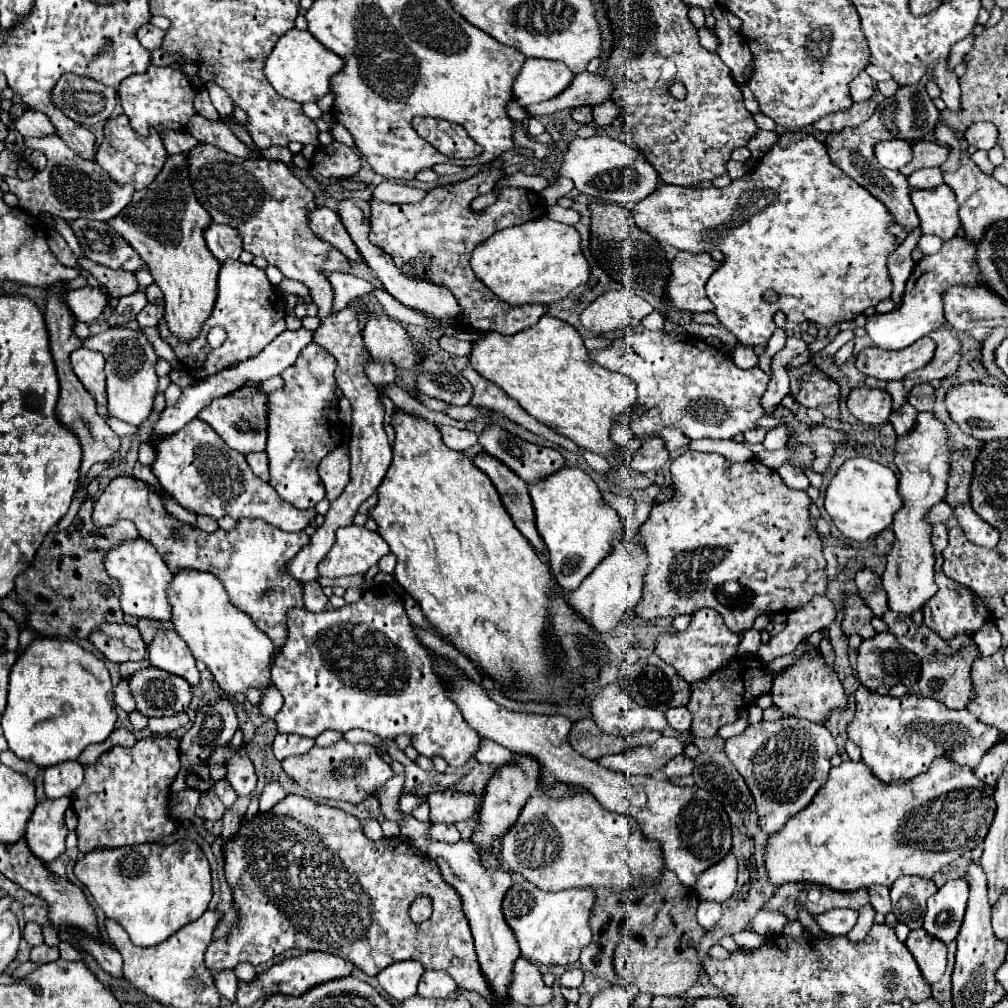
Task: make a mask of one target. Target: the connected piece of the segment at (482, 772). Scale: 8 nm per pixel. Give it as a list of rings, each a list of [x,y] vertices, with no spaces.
[[[474,764],[472,770],[456,784],[452,784],[448,790],[462,790],[462,792],[474,792],[474,794],[482,794],[486,782],[492,776],[492,768],[490,766],[482,766],[482,764]]]

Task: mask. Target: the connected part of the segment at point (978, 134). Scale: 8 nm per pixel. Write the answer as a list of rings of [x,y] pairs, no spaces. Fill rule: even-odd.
[[[978,122],[966,130],[966,142],[974,150],[990,150],[998,144],[998,128],[990,122]]]

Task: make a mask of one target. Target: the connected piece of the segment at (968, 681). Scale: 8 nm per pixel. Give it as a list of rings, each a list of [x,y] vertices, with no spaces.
[[[966,646],[960,656],[944,658],[934,656],[922,660],[922,678],[918,680],[918,692],[922,696],[934,698],[952,710],[968,708],[976,698],[970,668],[972,660],[980,656],[976,646]]]

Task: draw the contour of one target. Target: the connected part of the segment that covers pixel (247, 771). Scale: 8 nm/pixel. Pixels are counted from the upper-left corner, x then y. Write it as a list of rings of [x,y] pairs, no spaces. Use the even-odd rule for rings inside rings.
[[[230,744],[218,746],[212,750],[210,758],[206,760],[208,766],[226,766],[226,780],[232,784],[238,796],[250,796],[256,786],[256,772],[254,762],[248,756],[244,746],[232,748]]]

